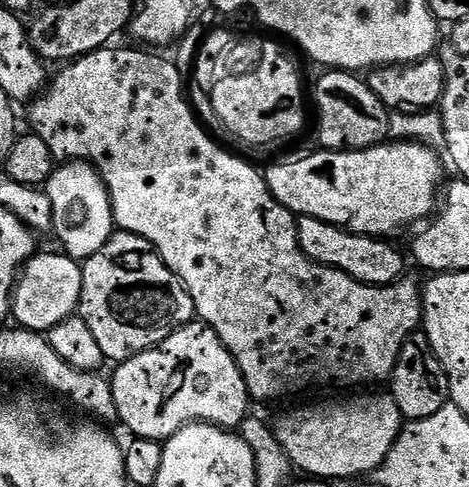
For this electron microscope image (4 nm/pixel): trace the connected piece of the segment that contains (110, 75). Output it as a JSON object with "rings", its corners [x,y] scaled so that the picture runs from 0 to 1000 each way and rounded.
{"rings":[[[222,97],[162,117],[158,125],[136,131],[126,152],[107,160],[104,172],[81,199],[64,209],[58,240],[66,246],[64,271],[77,281],[96,285],[96,302],[104,302],[109,320],[119,333],[183,331],[200,339],[228,386],[237,411],[237,439],[245,444],[247,464],[260,476],[281,478],[309,491],[324,503],[339,530],[382,567],[382,577],[399,593],[412,614],[422,657],[441,667],[467,694],[471,704],[497,729],[514,770],[522,778],[522,795],[537,825],[586,823],[593,815],[629,815],[635,807],[655,807],[670,791],[791,791],[797,782],[823,784],[842,758],[846,729],[876,686],[896,674],[902,657],[902,604],[896,579],[853,573],[836,585],[780,585],[727,556],[674,536],[661,536],[642,515],[633,491],[633,446],[591,413],[574,392],[569,366],[552,355],[527,331],[482,314],[467,298],[450,292],[450,281],[424,259],[420,242],[407,234],[399,207],[390,201],[390,158],[382,142],[365,125],[337,117],[337,107],[292,101],[245,101]]]}

